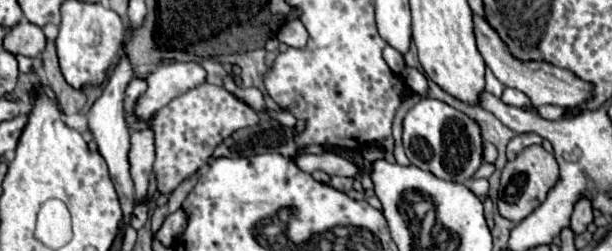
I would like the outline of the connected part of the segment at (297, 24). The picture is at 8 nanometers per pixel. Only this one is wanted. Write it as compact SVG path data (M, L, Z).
M291 19L279 29L277 39L289 47L305 47L305 43L309 41L309 33L299 19Z

